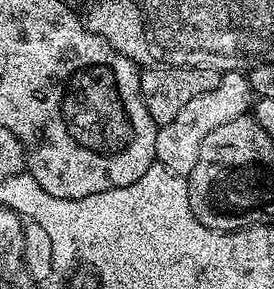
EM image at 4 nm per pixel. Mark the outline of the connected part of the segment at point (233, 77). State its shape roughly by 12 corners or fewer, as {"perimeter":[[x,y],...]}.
{"perimeter":[[243,71],[223,73],[159,125],[156,158],[187,177],[200,144],[245,115],[254,93]]}

